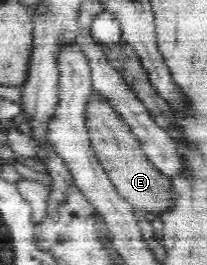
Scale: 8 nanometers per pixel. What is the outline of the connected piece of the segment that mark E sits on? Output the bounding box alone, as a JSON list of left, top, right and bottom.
[87,98,178,218]

